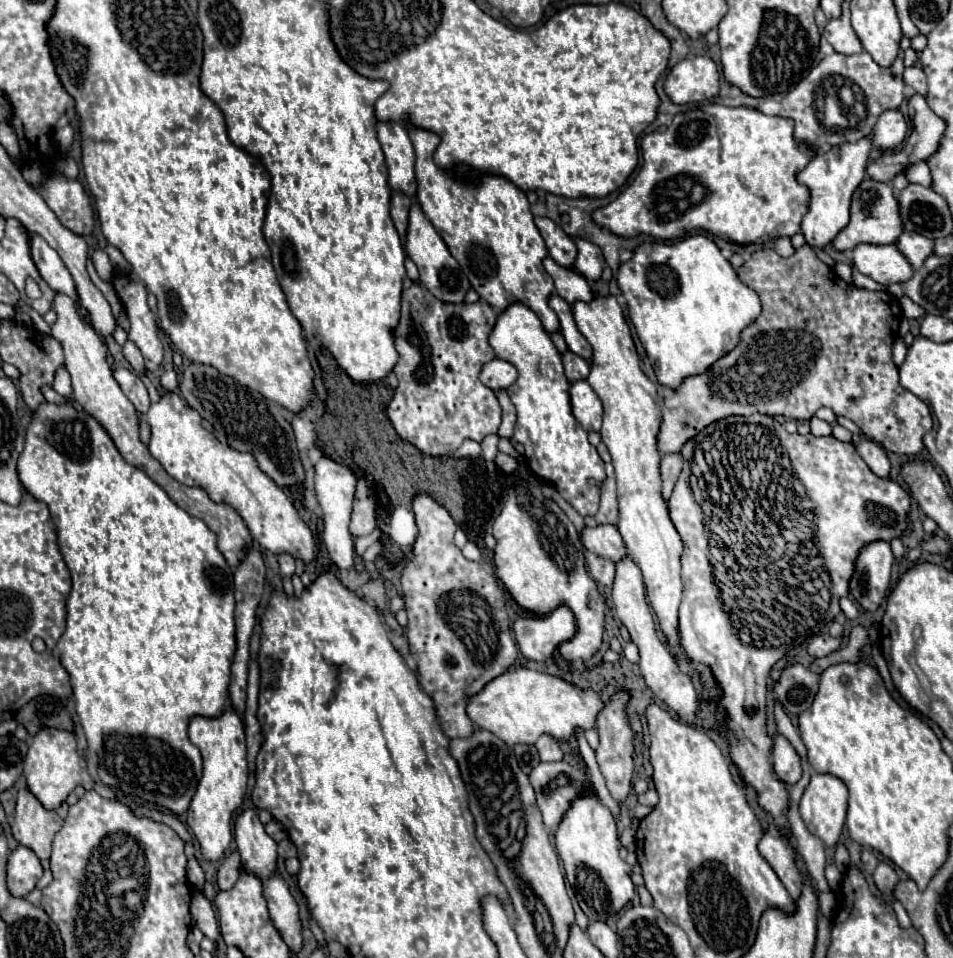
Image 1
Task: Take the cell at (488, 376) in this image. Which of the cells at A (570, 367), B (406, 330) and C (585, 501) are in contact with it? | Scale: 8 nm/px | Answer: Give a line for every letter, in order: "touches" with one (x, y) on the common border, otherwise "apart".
A: apart
B: touches (482, 381)
C: touches (512, 365)

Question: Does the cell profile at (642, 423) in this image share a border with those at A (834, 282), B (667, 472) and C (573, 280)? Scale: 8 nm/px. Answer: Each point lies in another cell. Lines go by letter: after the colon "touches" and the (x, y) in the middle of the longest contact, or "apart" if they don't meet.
A: touches (659, 427)
B: touches (660, 480)
C: touches (582, 300)

